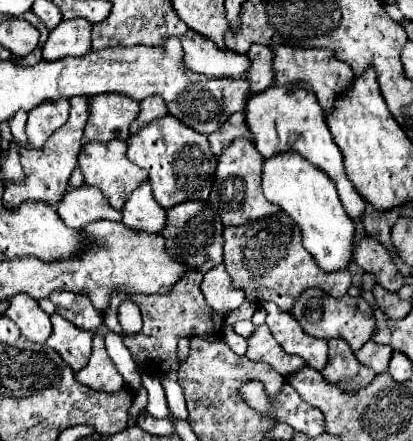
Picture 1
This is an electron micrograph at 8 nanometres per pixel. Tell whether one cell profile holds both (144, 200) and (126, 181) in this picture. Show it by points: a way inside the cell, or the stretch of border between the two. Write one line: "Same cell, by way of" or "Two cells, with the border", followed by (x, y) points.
Two cells, with the border (121, 211), (124, 208), (126, 201), (130, 198), (130, 195), (132, 195), (132, 193), (142, 183), (148, 181)

